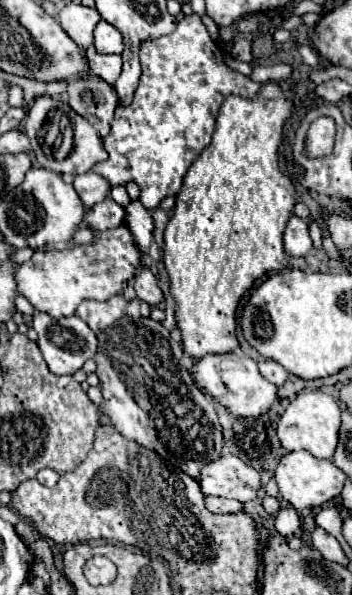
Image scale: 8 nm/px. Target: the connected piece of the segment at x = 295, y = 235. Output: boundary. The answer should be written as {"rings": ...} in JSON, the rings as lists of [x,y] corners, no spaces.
{"rings":[[[293,215],[283,231],[283,243],[285,243],[285,253],[289,257],[303,257],[309,253],[309,249],[313,247],[311,237],[309,237],[309,227],[307,223]]]}

